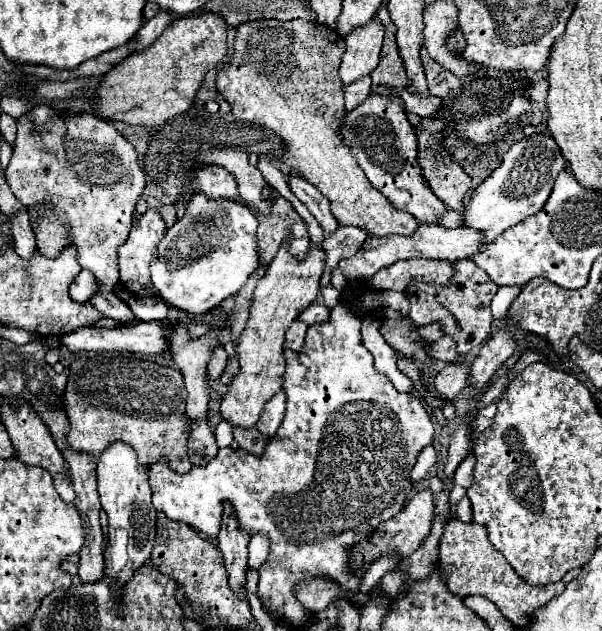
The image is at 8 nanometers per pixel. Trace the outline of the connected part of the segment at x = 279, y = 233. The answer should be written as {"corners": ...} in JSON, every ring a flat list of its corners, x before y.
{"corners":[[274,194,272,214,264,216,258,214,260,226,258,226,258,238,260,238,260,262,266,264,276,256,276,250,280,248,282,240,292,237,290,250,298,260,304,260,304,254,310,244,310,236,306,232,304,220,296,214,292,204,284,200,280,194]]}

